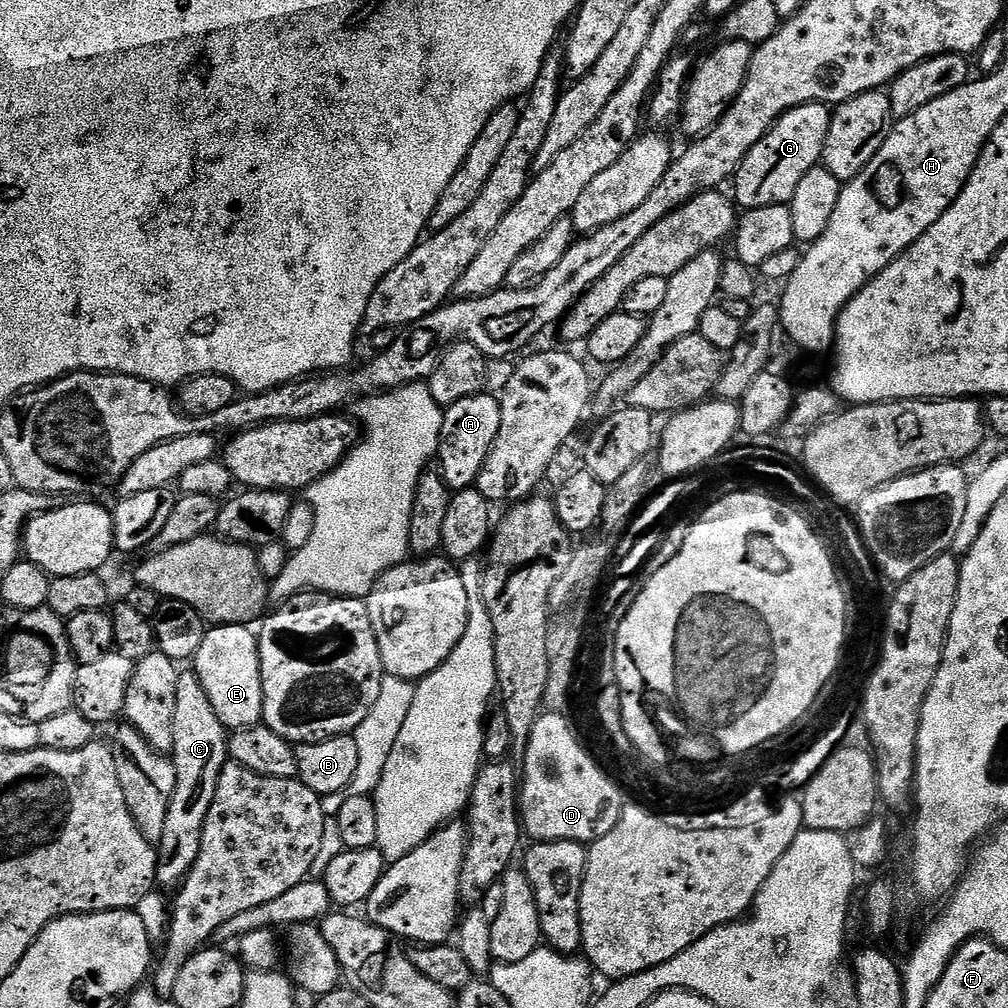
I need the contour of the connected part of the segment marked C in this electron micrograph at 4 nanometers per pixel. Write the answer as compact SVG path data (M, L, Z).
M181 671L178 678L178 703L174 706L174 746L170 753L170 759L176 768L176 789L170 802L170 814L166 814L166 830L158 845L159 860L156 865L156 883L161 889L179 889L200 854L202 830L210 814L214 794L218 790L218 778L230 762L228 738L229 733L222 722L218 722L218 714L214 714L214 706L210 706L210 698L206 698L206 690L195 671Z

